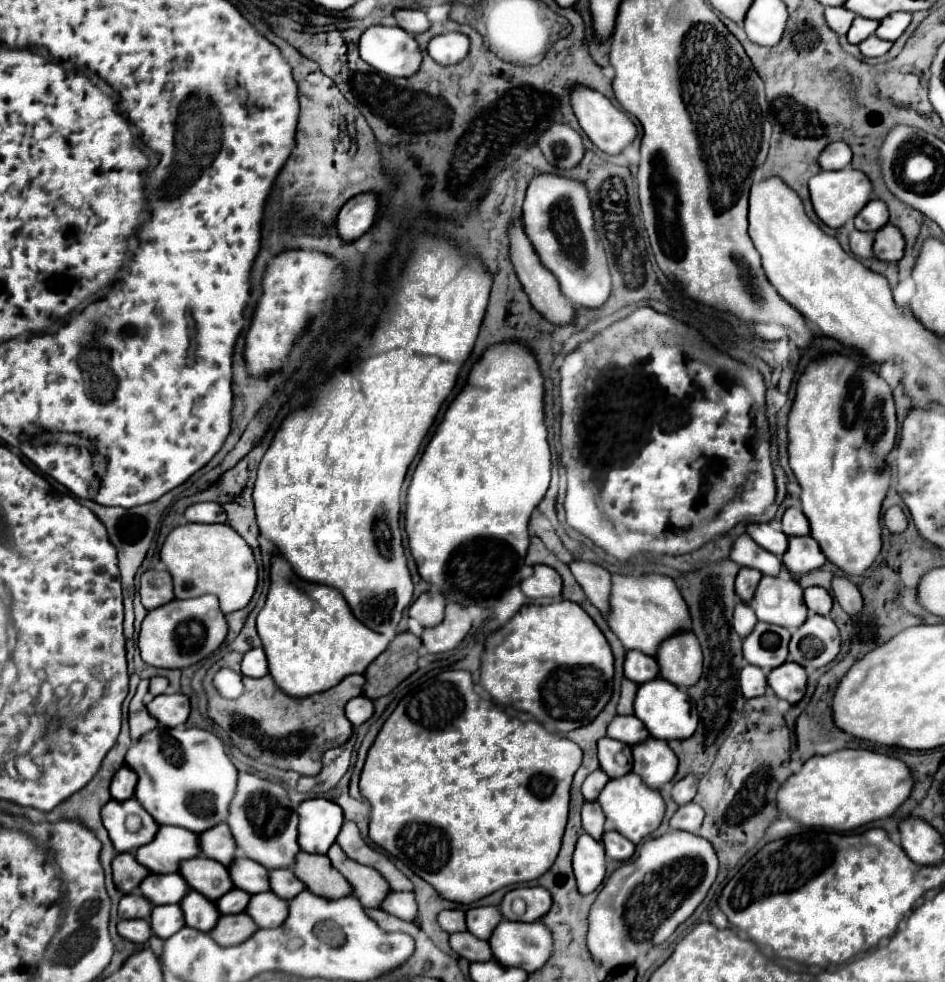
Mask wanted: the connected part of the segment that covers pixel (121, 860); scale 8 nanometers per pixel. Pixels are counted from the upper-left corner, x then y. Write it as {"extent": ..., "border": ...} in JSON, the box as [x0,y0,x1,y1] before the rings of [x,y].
{"extent":[113,853,147,893],"border":[[[119,853],[113,859],[113,881],[121,893],[135,891],[147,875],[147,867],[143,867],[131,853]]]}

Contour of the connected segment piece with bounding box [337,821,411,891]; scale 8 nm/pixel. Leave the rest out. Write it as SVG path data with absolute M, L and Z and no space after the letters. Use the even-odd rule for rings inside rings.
M345 821L343 827L341 827L341 833L337 837L337 843L341 845L341 849L347 853L347 857L363 863L363 865L369 865L369 867L375 867L391 885L391 889L395 891L411 891L411 881L407 879L407 875L403 875L383 853L371 849L357 825L353 821Z

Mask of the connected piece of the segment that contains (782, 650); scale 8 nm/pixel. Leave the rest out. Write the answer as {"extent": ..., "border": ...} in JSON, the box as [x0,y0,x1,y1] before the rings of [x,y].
{"extent":[743,623,789,673],"border":[[[757,623],[753,633],[743,639],[743,655],[747,663],[761,667],[763,673],[783,665],[787,661],[789,631],[771,623]]]}

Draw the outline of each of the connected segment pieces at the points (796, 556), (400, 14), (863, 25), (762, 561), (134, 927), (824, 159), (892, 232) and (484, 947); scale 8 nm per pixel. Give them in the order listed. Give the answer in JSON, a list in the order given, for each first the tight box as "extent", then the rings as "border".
[{"extent":[783,537,825,577],"border":[[[789,537],[789,549],[783,555],[783,565],[795,577],[807,575],[825,565],[825,555],[813,537]]]},{"extent":[395,9,431,35],"border":[[[399,9],[399,11],[395,11],[395,19],[401,29],[405,29],[413,35],[425,33],[431,27],[427,15],[421,9]]]},{"extent":[847,17,879,45],"border":[[[857,17],[853,21],[849,33],[847,33],[847,39],[849,39],[849,43],[859,45],[863,39],[867,39],[869,35],[873,35],[873,31],[877,27],[879,27],[879,21],[875,21],[875,19],[861,19],[861,17]]]},{"extent":[731,535,783,575],"border":[[[743,535],[733,543],[731,561],[735,561],[741,567],[757,569],[763,575],[779,575],[781,567],[783,567],[779,557],[775,557],[773,553],[759,547],[749,535]]]},{"extent":[117,919,151,943],"border":[[[125,919],[117,923],[117,931],[121,937],[133,943],[147,943],[151,937],[151,925],[145,919]]]},{"extent":[819,141,853,169],"border":[[[835,141],[825,147],[825,151],[819,155],[819,165],[821,169],[843,169],[851,163],[853,151],[847,143]]]},{"extent":[873,225,905,261],"border":[[[885,225],[875,233],[873,253],[879,261],[899,261],[903,257],[903,249],[905,249],[905,241],[897,227]]]},{"extent":[449,931,493,963],"border":[[[469,931],[451,933],[449,943],[451,943],[451,949],[453,949],[459,957],[465,957],[465,959],[471,961],[471,963],[475,963],[475,961],[481,961],[481,963],[483,963],[483,961],[493,959],[489,943],[487,943],[487,941],[481,941],[481,939],[475,939],[475,935],[471,935]]]}]

